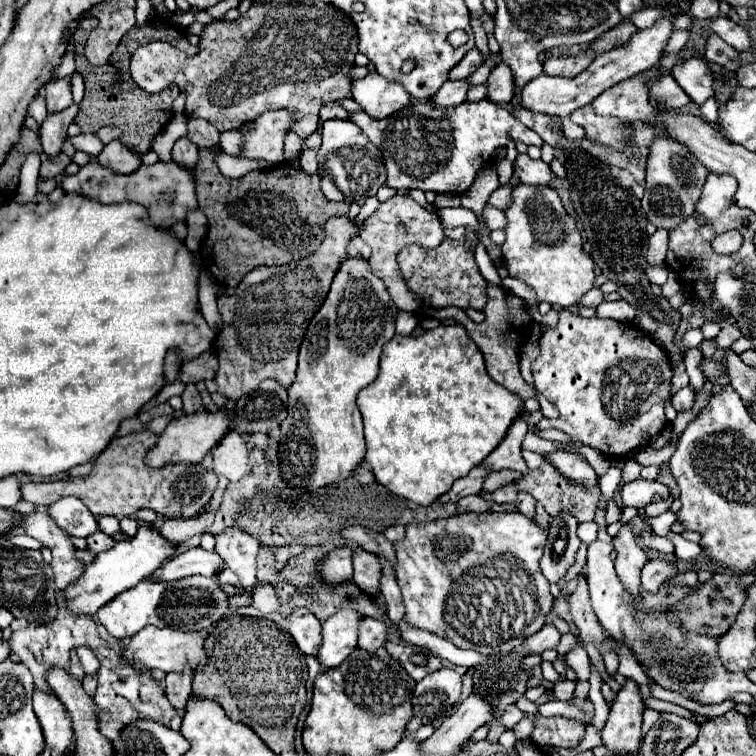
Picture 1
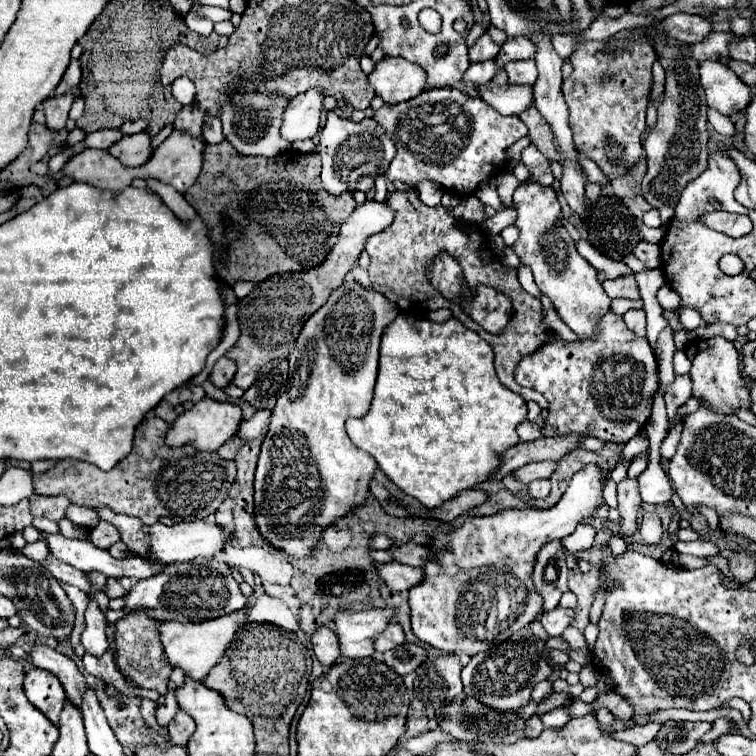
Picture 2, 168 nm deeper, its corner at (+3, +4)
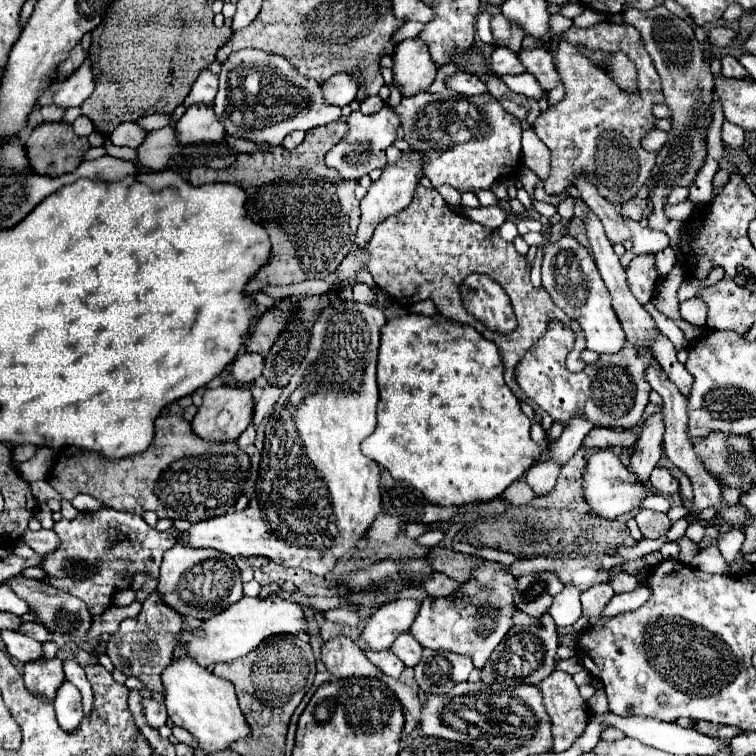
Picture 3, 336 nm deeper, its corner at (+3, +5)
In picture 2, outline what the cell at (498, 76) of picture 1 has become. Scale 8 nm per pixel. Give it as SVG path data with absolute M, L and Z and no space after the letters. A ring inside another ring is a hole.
M533 58L507 62L505 72L509 76L509 84L535 84L537 80L537 66Z

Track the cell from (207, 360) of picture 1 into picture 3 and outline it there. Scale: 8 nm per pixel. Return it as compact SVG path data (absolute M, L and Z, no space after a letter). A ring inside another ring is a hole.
M241 353L233 365L229 367L233 379L241 385L249 385L253 383L257 377L261 377L265 367L265 357L259 353Z

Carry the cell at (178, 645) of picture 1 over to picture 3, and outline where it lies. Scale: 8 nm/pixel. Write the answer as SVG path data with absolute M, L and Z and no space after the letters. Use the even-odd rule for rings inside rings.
M273 593L267 599L243 597L241 601L233 603L223 613L207 619L203 623L205 637L195 637L193 631L187 625L183 629L185 631L181 635L183 635L185 647L187 647L187 655L193 657L201 667L211 667L213 663L233 661L237 657L243 657L251 651L255 651L269 637L299 635L299 633L305 633L309 627L307 627L307 619L305 619L303 609L299 607L299 603L287 601L281 595Z

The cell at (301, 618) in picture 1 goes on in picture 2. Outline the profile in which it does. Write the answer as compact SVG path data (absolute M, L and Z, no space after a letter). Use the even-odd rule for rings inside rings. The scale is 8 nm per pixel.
M317 626L315 628L315 632L311 634L311 646L313 646L313 652L315 652L317 660L323 666L333 666L337 662L337 658L339 658L337 636L327 626Z

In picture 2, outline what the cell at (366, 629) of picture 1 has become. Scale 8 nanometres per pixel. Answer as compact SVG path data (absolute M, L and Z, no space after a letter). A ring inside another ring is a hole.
M397 622L387 624L385 632L381 632L381 636L377 636L377 640L373 640L377 654L383 654L383 652L387 652L387 650L391 650L403 642L405 642L405 636L403 636L403 630Z

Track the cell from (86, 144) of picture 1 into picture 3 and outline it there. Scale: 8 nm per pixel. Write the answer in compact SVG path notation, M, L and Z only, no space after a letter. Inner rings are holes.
M121 123L113 133L111 133L111 143L113 145L125 145L125 147L133 147L137 149L145 137L147 137L147 129L139 127L137 123Z

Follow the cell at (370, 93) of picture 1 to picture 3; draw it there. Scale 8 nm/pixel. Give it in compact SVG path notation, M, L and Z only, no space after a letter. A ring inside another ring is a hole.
M417 37L401 41L393 53L393 61L395 83L407 97L427 91L437 75L437 65L429 55L429 47L425 47Z

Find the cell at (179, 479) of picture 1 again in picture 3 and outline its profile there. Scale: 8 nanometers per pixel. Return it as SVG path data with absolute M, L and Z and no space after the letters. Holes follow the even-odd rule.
M165 413L155 421L153 447L145 453L109 463L109 459L97 453L65 447L63 453L59 453L59 463L53 467L49 483L67 501L79 493L87 493L117 511L137 515L155 511L159 519L187 519L199 523L225 515L227 509L237 503L243 495L249 467L249 455L237 447L237 441L201 441L201 437L193 433L191 421L181 415Z

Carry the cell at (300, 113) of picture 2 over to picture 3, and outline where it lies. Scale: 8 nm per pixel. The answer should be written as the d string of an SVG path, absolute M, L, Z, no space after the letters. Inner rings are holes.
M337 73L323 85L323 95L329 103L335 101L339 107L349 105L357 97L357 81L351 75Z

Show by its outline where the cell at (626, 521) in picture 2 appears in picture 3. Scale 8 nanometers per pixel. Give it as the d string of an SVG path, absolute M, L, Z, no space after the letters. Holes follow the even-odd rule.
M661 413L649 415L641 425L641 435L635 445L635 453L631 457L631 471L639 475L639 481L645 483L651 471L659 465L663 453L663 433L665 423Z

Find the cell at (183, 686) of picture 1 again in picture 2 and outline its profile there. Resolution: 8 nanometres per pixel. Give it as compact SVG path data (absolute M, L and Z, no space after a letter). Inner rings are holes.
M177 708L177 714L175 714L175 718L169 722L167 730L169 730L171 742L185 746L185 744L187 744L185 740L189 740L189 734L195 732L195 722L193 722L193 718L189 718L189 714L183 712L183 708Z

